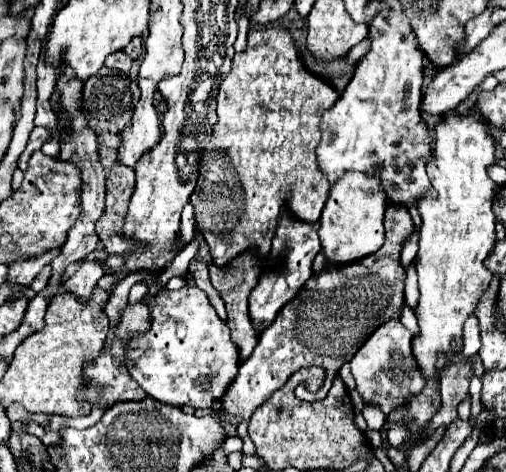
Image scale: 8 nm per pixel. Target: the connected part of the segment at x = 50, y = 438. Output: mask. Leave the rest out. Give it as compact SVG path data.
M31 423L31 425L29 425L29 433L37 435L45 447L51 447L51 445L59 443L59 431L43 431L41 427L37 427L37 425Z

